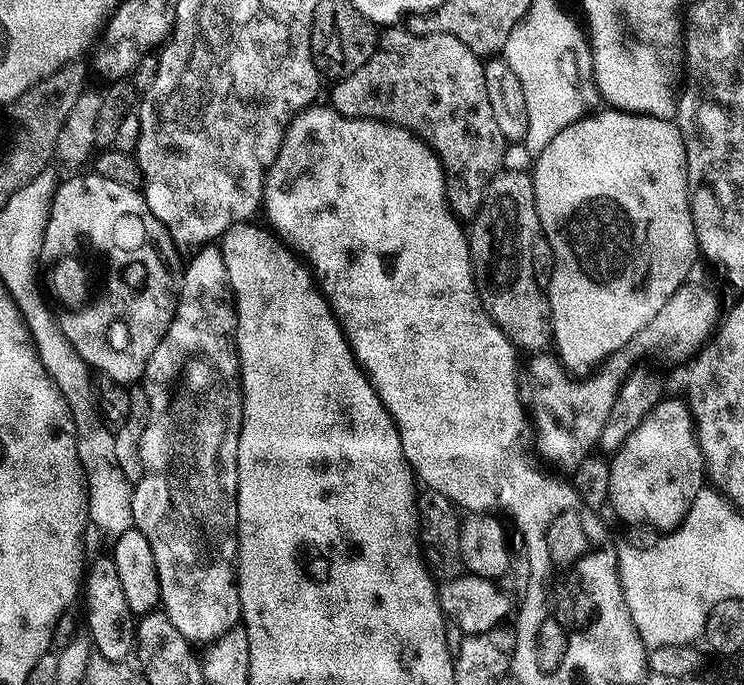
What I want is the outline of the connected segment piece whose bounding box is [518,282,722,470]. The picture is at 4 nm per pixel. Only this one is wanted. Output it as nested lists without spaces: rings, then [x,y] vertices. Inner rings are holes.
[[[689,282],[672,295],[662,310],[658,310],[658,318],[654,318],[646,330],[637,334],[619,352],[613,352],[587,378],[573,378],[555,355],[529,355],[518,376],[520,400],[530,417],[534,436],[536,432],[537,440],[548,451],[549,462],[560,468],[574,470],[582,458],[593,455],[600,442],[602,426],[606,426],[606,418],[610,418],[610,406],[614,406],[614,398],[633,369],[632,359],[635,356],[660,347],[672,360],[695,357],[711,341],[721,319],[722,308],[720,312],[715,294],[704,284]]]

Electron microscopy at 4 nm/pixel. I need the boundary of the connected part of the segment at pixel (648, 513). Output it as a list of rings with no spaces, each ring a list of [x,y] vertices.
[[[662,398],[650,410],[650,414],[638,422],[638,430],[634,430],[634,434],[630,434],[630,438],[626,438],[626,442],[622,442],[620,449],[611,457],[608,504],[624,519],[625,525],[649,524],[657,530],[671,530],[683,522],[684,515],[705,484],[704,455],[696,437],[692,409],[689,408],[687,399]]]

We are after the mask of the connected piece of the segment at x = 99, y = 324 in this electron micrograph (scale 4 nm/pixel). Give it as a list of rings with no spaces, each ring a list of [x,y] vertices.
[[[80,174],[69,175],[72,177],[65,184],[57,183],[48,211],[40,247],[46,296],[54,309],[56,326],[88,367],[101,376],[132,386],[143,377],[150,354],[154,354],[174,318],[178,277],[182,271],[181,253],[137,189],[95,174],[76,175]]]

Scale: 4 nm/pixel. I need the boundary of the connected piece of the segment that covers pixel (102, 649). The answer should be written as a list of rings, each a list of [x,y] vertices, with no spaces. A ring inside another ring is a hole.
[[[111,555],[100,556],[92,565],[87,565],[82,576],[82,604],[84,616],[88,619],[86,635],[92,641],[95,655],[107,660],[127,661],[136,646],[137,617],[126,602],[126,590],[122,590],[122,578],[118,578],[118,568]]]

